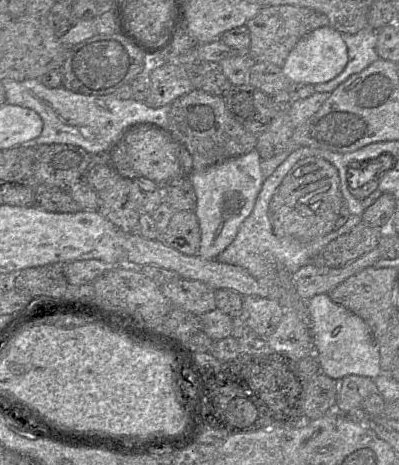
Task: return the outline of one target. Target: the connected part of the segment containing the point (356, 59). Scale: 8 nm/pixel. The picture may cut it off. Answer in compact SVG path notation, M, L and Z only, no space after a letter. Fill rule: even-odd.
M365 27L355 34L342 34L347 49L348 62L344 70L334 79L315 85L318 93L330 94L350 76L358 74L380 57L376 51L378 31Z

